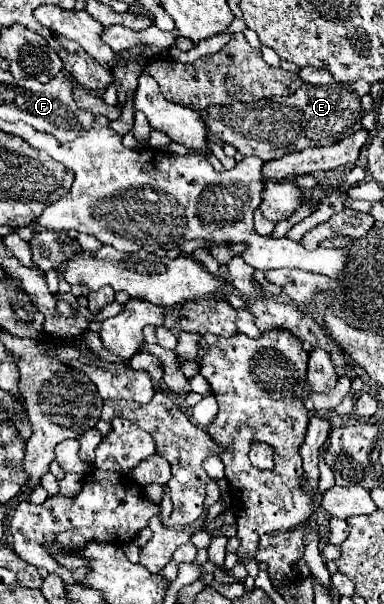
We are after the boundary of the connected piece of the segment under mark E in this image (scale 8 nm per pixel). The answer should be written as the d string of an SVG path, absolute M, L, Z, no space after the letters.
M304 84L302 88L298 88L290 96L274 96L274 98L250 102L250 104L242 104L242 102L236 102L236 104L230 104L230 106L210 104L206 116L202 112L198 112L198 114L202 116L202 122L208 130L208 134L214 134L220 140L230 142L244 156L252 154L252 156L258 156L264 162L268 162L268 160L282 158L284 154L290 154L290 152L316 148L316 146L330 146L334 142L362 130L362 110L364 108L362 108L360 96L354 96L342 84L330 84L330 86Z

